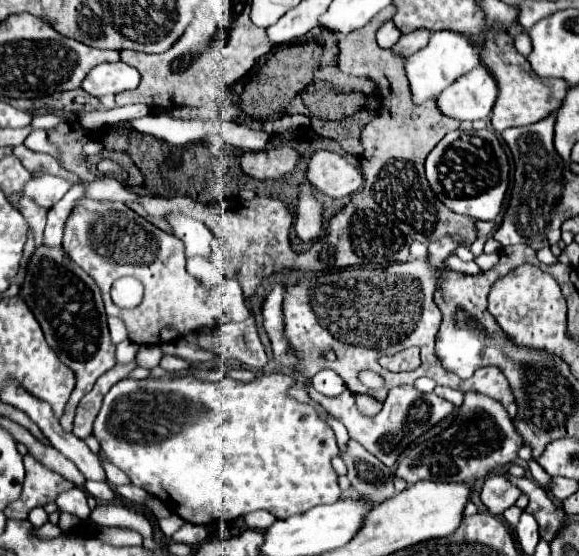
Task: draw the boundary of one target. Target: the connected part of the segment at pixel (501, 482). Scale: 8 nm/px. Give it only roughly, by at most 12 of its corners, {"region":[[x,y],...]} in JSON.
{"region":[[506,476],[484,480],[480,500],[494,514],[510,508],[518,496]]}

